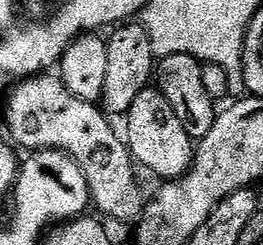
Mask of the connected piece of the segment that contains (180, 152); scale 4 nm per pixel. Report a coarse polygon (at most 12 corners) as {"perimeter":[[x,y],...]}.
{"perimeter":[[159,87],[126,113],[133,161],[164,182],[192,164],[194,141]]}

